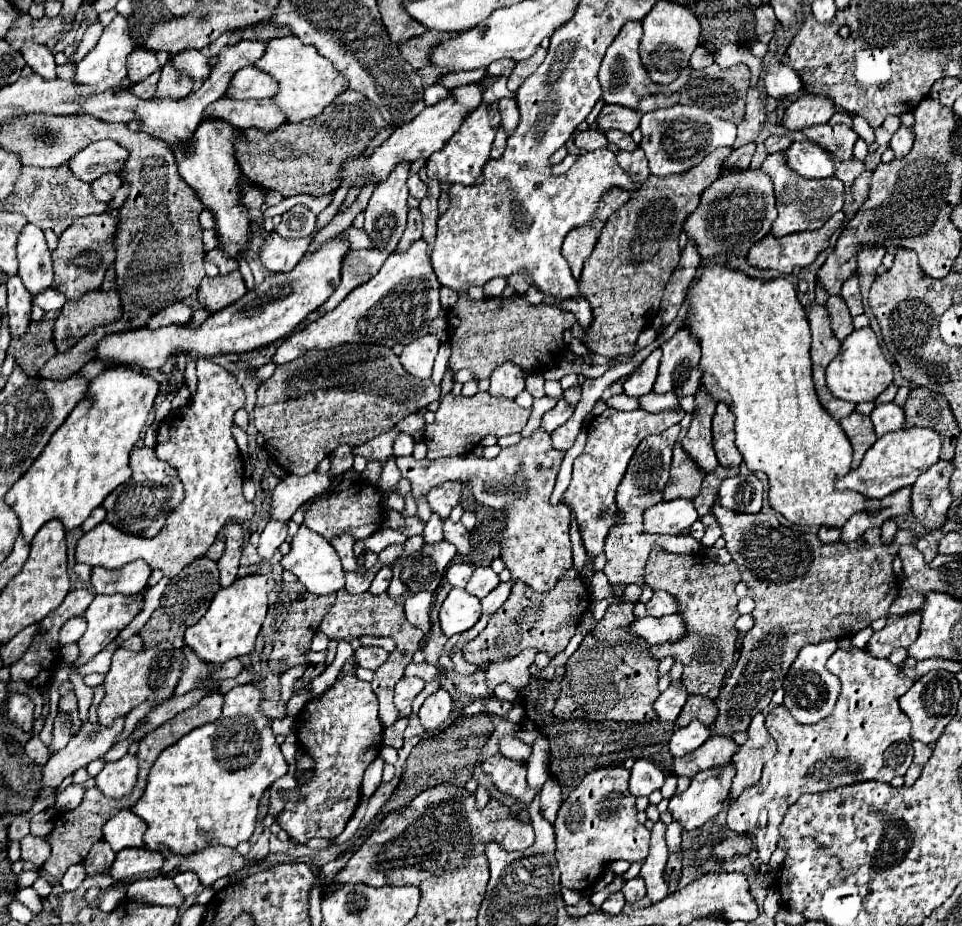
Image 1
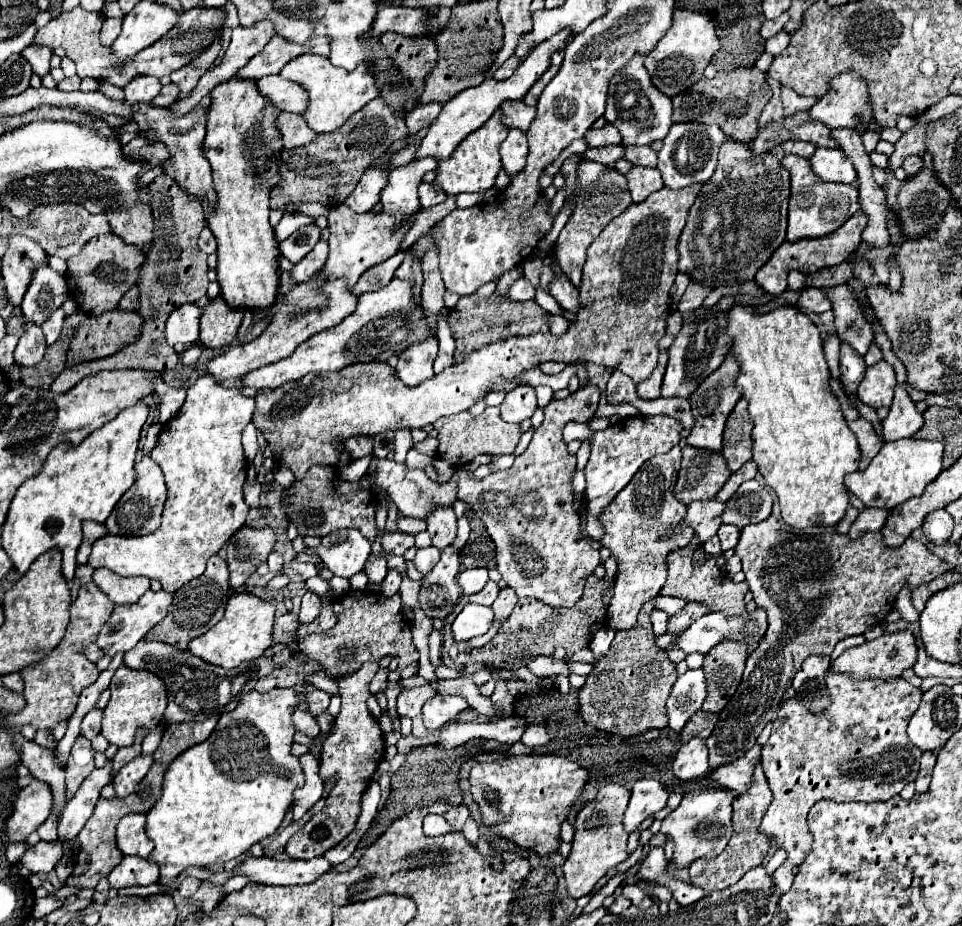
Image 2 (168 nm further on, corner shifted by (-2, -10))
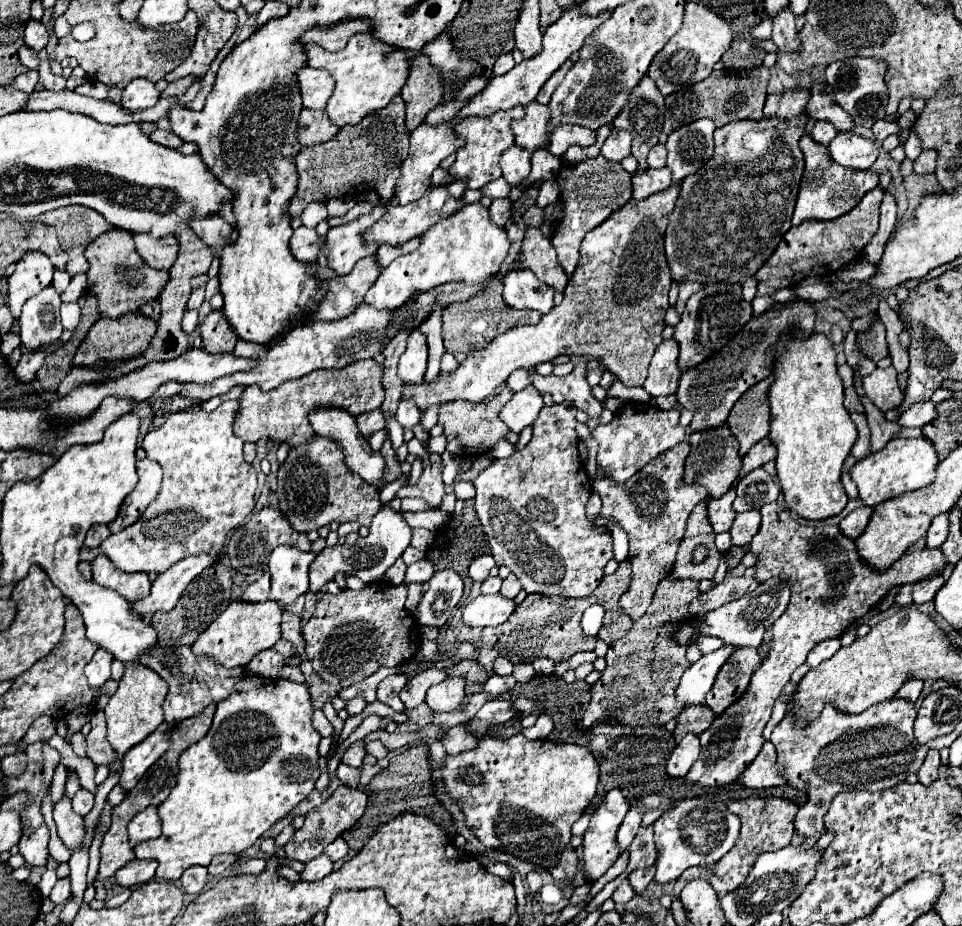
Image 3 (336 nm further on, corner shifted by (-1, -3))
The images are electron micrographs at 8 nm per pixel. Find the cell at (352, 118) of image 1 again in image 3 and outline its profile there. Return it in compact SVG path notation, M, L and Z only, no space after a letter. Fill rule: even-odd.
M396 96L386 108L366 116L362 124L344 126L334 140L302 148L302 152L296 156L298 192L290 202L290 216L300 218L310 202L328 202L342 196L358 198L370 190L378 192L384 202L390 202L394 198L396 180L400 178L400 166L408 156L408 144L408 132L404 126L404 100ZM390 152L398 156L398 164L390 164Z

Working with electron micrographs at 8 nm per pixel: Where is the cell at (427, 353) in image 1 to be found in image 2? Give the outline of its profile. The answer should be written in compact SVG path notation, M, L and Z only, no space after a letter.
M427 339L423 343L413 343L399 355L397 375L405 385L419 385L433 377L433 361L437 355L437 339Z

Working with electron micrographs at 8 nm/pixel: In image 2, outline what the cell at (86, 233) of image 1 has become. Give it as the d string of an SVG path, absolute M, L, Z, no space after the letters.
M105 233L87 241L79 255L67 259L67 263L71 271L67 273L67 285L71 289L71 295L75 295L79 309L87 315L101 315L103 311L115 309L121 295L131 285L135 285L139 263L143 263L143 253L137 247L125 243L119 235Z

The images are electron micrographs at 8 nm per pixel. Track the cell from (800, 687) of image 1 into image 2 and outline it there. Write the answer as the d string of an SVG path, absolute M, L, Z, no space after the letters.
M809 655L809 659L803 661L803 667L793 677L793 689L795 697L813 713L821 715L831 705L831 697L827 695L825 685L825 673L829 671L831 661L823 655Z

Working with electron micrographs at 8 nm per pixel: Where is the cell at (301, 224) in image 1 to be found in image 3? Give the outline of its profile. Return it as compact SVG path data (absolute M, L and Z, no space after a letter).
M300 226L298 230L294 230L294 234L290 238L290 250L292 250L294 258L298 258L300 262L316 262L318 252L320 252L318 240L320 240L320 236L314 228Z

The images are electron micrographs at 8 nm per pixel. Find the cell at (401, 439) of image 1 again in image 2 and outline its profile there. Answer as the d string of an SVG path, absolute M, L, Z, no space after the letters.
M395 431L395 455L393 459L403 463L405 461L405 455L407 451L413 447L413 441L411 441L411 431Z

